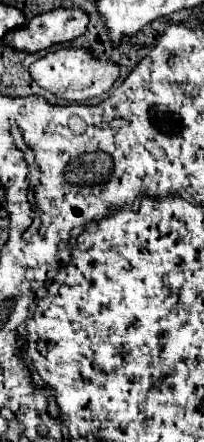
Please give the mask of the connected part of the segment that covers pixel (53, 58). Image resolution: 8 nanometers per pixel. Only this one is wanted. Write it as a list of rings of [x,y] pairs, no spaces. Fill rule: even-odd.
[[[72,46],[72,48],[60,48],[56,52],[42,56],[40,60],[36,60],[30,66],[30,74],[38,86],[46,88],[54,96],[70,100],[70,102],[86,102],[86,100],[104,96],[114,86],[114,82],[120,76],[120,66],[112,60],[96,58],[92,54],[92,50],[88,50],[88,48]]]

